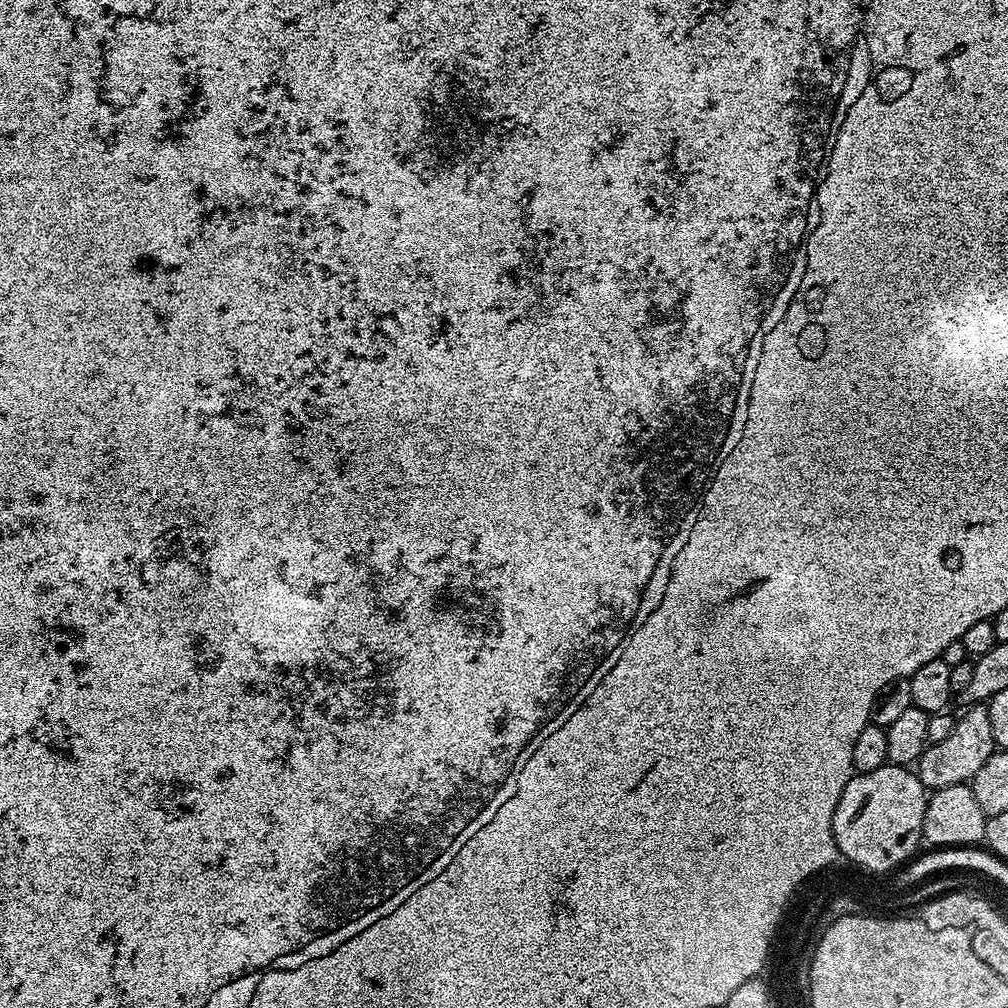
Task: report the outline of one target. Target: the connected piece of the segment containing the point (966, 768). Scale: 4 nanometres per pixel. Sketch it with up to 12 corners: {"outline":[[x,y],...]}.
{"outline":[[968,706],[914,765],[926,790],[968,784],[997,751],[987,707]]}

